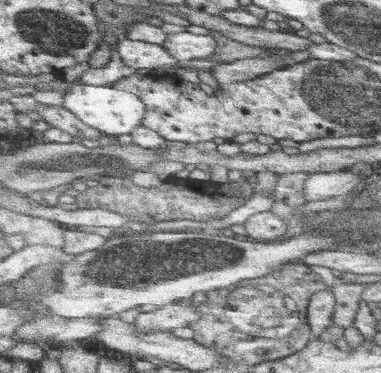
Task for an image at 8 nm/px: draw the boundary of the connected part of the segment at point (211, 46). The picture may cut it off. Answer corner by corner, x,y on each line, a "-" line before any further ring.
190,31
170,34
165,48
178,61
204,59
216,53
218,41
211,35
196,35

